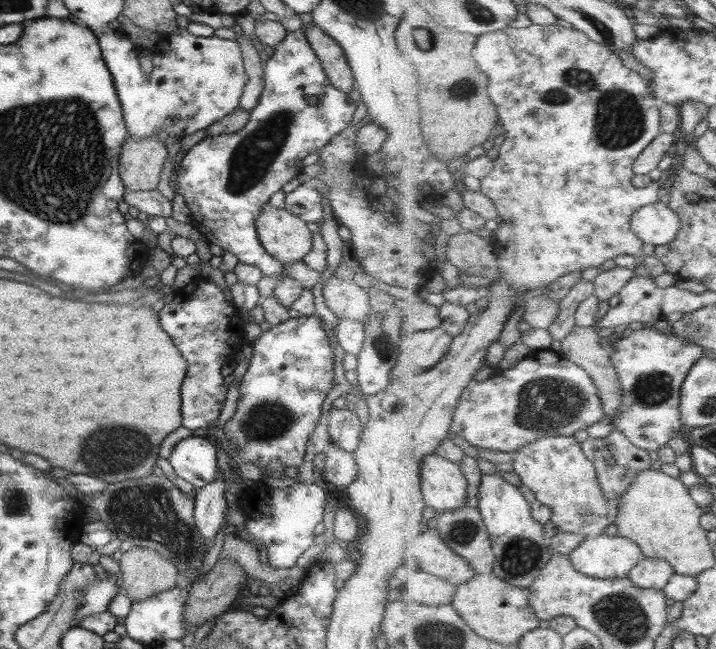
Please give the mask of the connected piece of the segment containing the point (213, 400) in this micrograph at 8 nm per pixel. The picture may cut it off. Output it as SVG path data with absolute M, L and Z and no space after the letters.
M195 276L190 283L176 291L172 301L163 305L158 312L158 321L186 362L186 371L181 383L180 428L187 428L194 433L202 432L217 418L223 405L227 384L223 383L223 376L219 370L225 364L233 364L233 358L241 348L239 337L244 335L241 313L225 300L223 293L214 283L201 276Z

